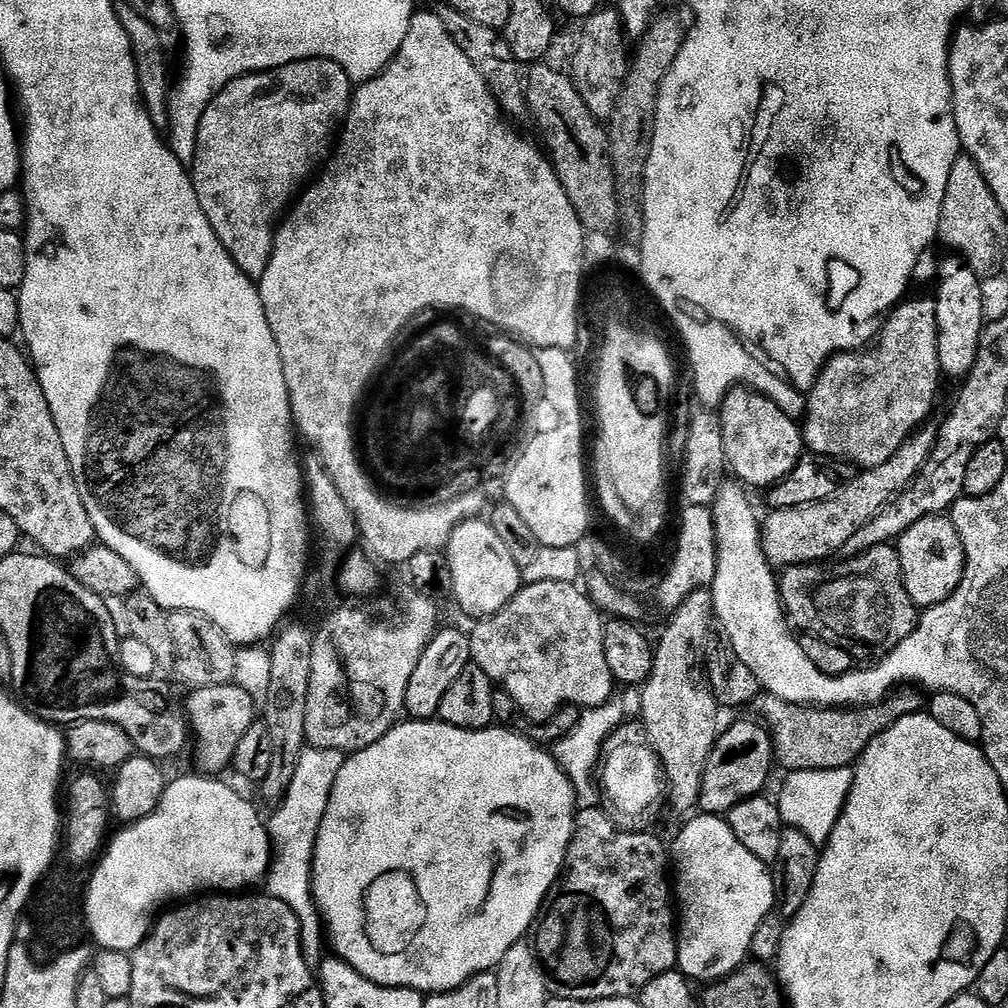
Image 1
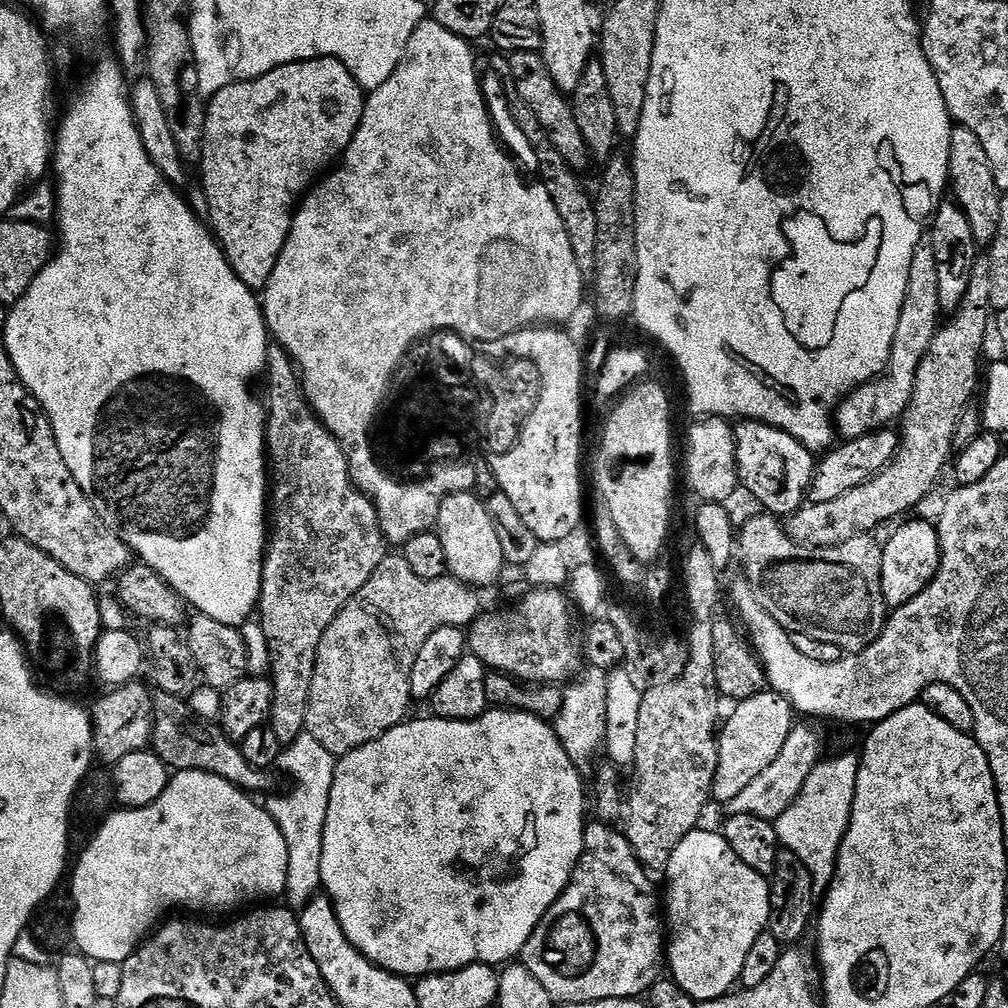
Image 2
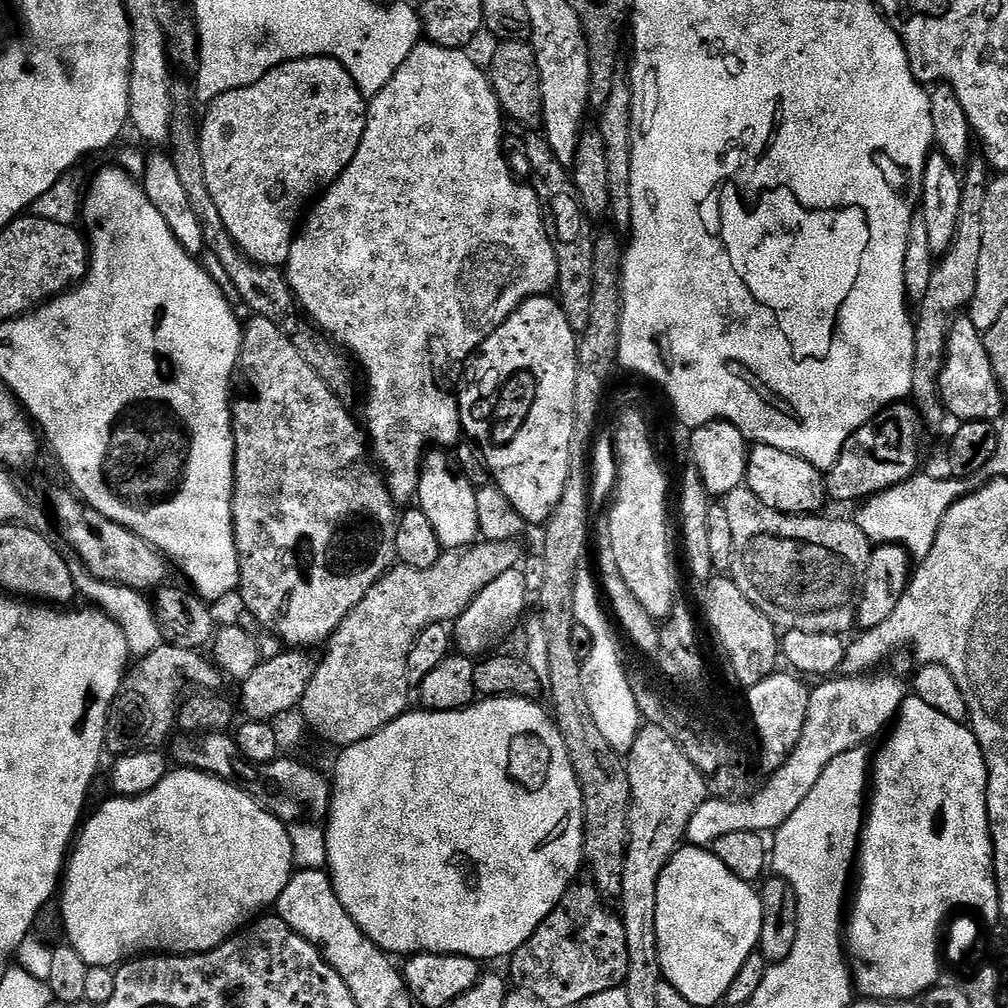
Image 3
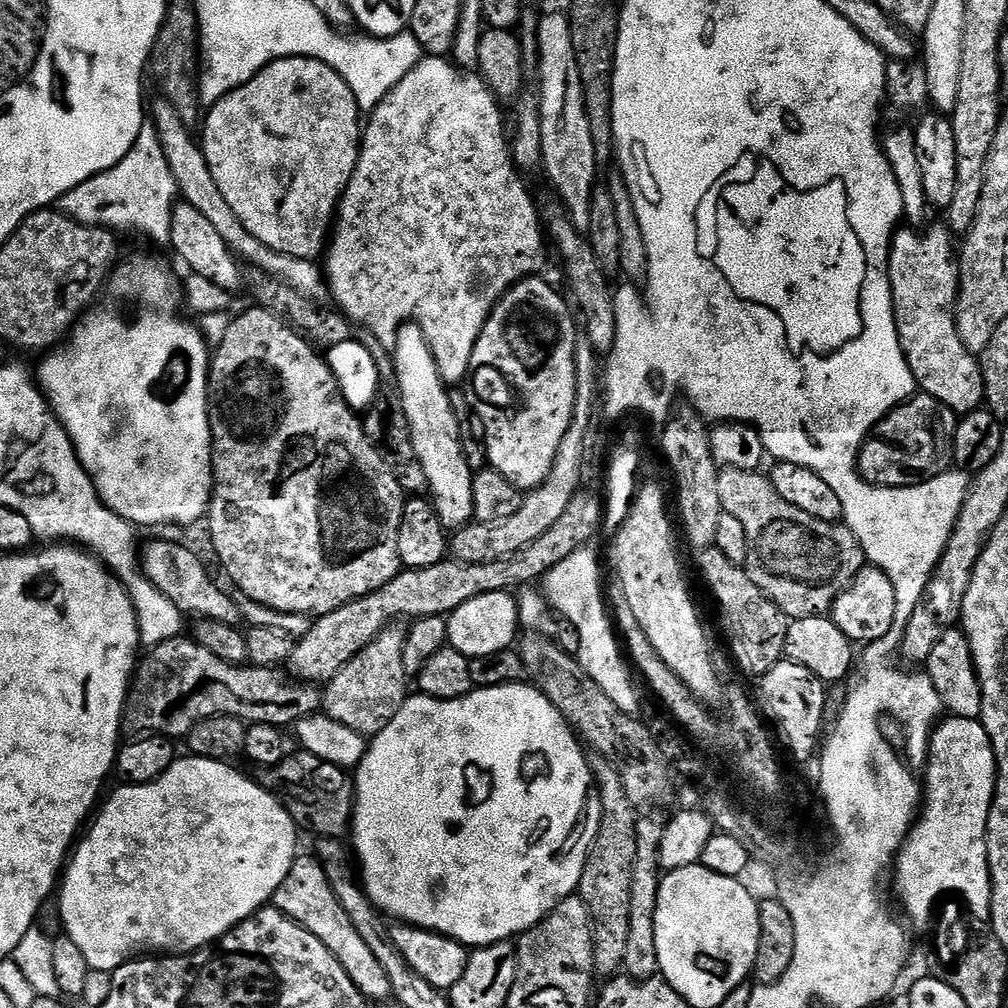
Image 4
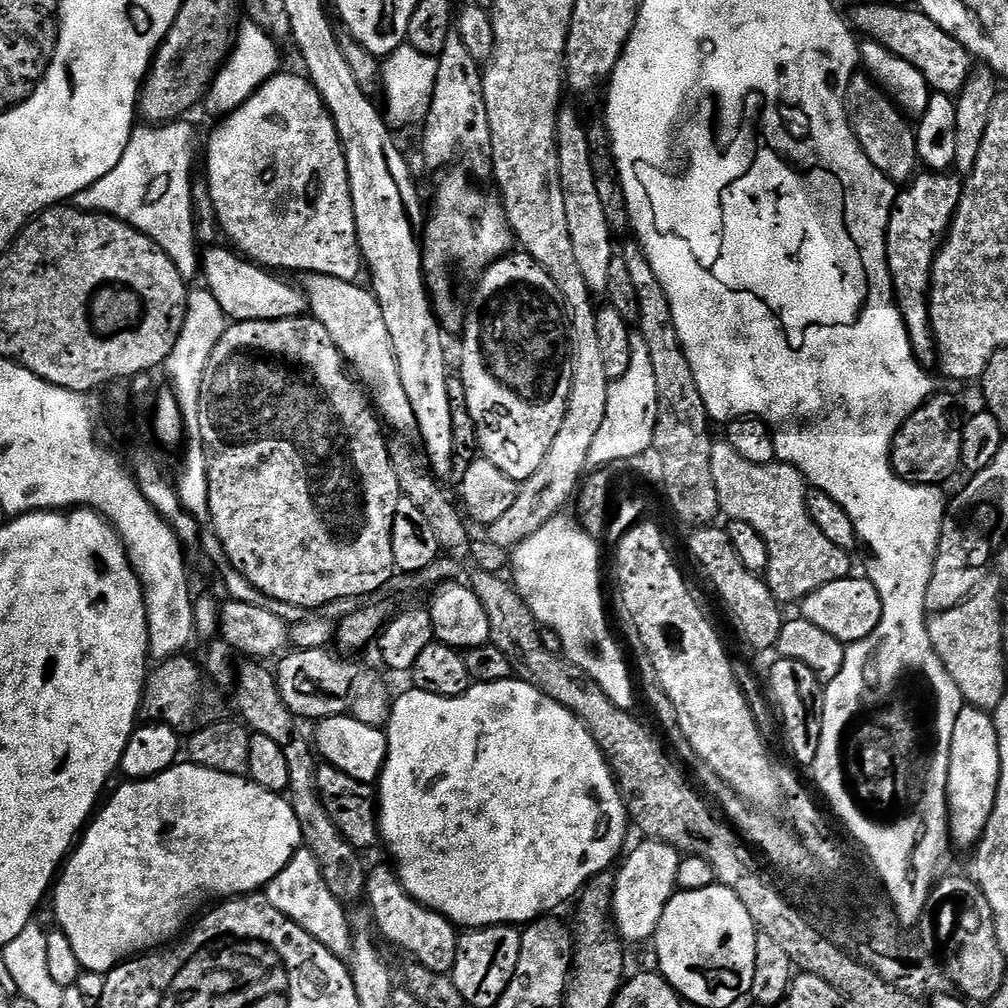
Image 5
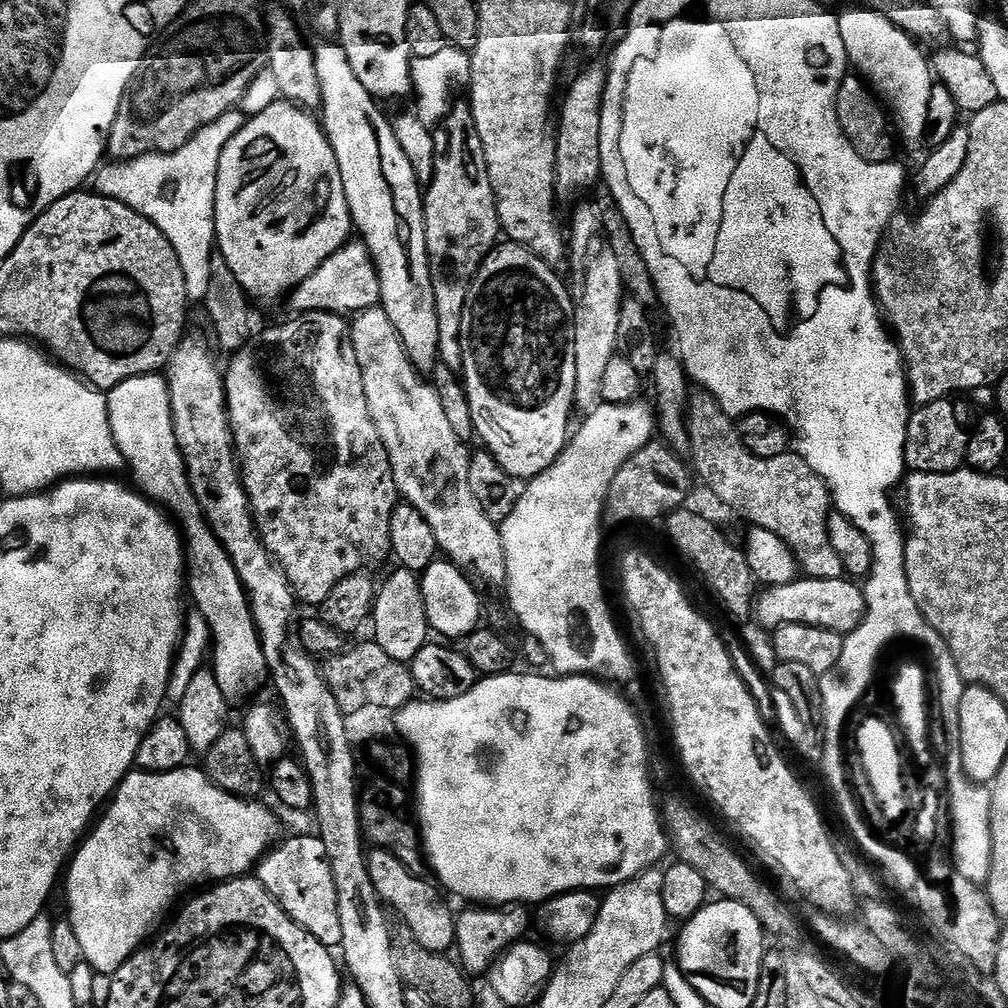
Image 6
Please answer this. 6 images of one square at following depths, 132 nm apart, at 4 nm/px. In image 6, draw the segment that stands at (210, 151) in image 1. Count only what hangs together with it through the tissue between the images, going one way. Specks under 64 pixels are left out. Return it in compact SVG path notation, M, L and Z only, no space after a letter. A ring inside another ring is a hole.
M283 98L273 99L262 110L262 114L247 117L245 124L230 142L226 142L226 150L220 152L220 161L218 162L218 182L216 183L216 248L222 252L226 263L234 272L238 283L247 292L253 301L256 300L276 300L279 296L287 297L292 289L296 288L330 258L338 249L349 243L353 235L354 225L352 215L348 209L348 199L346 190L342 186L342 174L338 166L338 158L334 158L334 150L328 141L328 135L324 133L321 121L316 120L311 111L299 108L297 104L289 104Z

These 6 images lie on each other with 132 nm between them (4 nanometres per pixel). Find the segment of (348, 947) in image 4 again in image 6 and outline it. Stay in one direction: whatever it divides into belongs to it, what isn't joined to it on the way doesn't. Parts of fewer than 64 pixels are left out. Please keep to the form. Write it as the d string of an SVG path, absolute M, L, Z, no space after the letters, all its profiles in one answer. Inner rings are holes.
M311 835L292 836L285 844L277 843L259 861L254 876L262 882L265 890L278 901L281 910L292 921L302 926L314 938L318 938L318 942L322 942L330 950L336 950L342 942L342 922L338 919L338 894L334 886L334 874L330 866L330 858L326 858L326 846L322 846L319 835Z

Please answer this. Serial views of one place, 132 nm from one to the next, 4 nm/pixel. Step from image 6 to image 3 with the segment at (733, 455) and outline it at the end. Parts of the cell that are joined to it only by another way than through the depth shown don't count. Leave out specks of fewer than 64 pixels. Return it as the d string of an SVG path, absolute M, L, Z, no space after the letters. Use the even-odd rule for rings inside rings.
M745 486L734 490L722 500L726 515L730 517L730 531L734 533L734 558L732 581L774 622L780 630L806 630L806 634L834 634L843 637L844 632L857 627L856 608L860 605L860 590L864 587L864 575L872 557L873 541L851 519L827 520L824 514L791 516L778 510L770 510L762 498L758 498Z

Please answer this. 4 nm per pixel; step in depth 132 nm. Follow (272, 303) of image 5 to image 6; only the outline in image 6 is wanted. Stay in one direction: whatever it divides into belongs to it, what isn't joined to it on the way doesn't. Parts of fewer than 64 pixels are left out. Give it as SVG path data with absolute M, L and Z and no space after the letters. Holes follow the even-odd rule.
M349 242L338 249L310 278L303 280L299 286L292 289L293 313L334 312L337 314L359 314L377 307L380 301L380 279L376 264L372 261L370 250L363 242Z

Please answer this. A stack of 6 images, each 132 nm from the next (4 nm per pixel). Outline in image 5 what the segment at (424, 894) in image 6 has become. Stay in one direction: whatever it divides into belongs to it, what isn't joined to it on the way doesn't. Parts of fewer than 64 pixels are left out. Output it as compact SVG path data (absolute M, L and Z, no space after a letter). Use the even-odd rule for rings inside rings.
M387 863L368 868L368 882L364 887L366 901L372 907L371 919L375 931L385 936L396 948L412 955L415 963L426 966L426 970L451 973L456 955L458 954L457 925L447 920L442 914L430 910L425 904L419 904L415 898L402 886L400 877Z

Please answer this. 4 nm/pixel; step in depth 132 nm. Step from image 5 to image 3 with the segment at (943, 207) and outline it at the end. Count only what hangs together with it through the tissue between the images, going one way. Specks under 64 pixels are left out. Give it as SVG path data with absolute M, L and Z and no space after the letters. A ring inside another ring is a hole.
M961 314L952 321L950 343L939 385L947 415L951 419L953 416L956 422L966 420L996 422L1005 415L1006 397L998 386L998 378L994 374L990 354L986 354L984 337L967 314Z

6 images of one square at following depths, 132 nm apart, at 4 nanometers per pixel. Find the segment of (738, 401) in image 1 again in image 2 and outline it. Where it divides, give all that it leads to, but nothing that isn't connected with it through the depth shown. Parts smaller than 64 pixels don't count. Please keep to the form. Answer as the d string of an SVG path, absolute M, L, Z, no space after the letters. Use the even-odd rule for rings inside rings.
M741 420L735 425L736 475L739 483L761 504L765 513L777 518L793 516L806 503L806 493L812 481L817 461L814 454L798 438L780 428L757 420Z

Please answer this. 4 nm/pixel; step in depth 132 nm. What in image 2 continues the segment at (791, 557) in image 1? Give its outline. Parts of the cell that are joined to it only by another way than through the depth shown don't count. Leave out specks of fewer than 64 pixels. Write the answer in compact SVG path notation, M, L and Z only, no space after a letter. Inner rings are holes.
M986 258L977 259L972 267L972 273L968 279L968 289L957 306L955 312L947 317L946 322L941 323L934 334L934 342L930 342L930 350L926 350L926 358L918 366L918 374L914 382L914 394L910 398L910 406L904 411L902 425L899 429L900 449L890 464L874 478L862 482L862 486L854 486L847 494L839 498L833 498L830 502L818 502L817 504L805 503L803 508L798 509L793 516L787 517L786 527L790 538L794 542L806 548L829 548L838 546L842 542L850 542L850 538L867 536L875 533L875 528L888 524L891 520L899 521L907 517L928 495L932 487L940 480L944 467L949 467L954 456L952 443L958 430L958 422L964 412L969 411L972 395L977 395L978 381L982 376L982 364L976 359L984 348L984 335L990 332L990 312L988 308L992 304L992 267Z

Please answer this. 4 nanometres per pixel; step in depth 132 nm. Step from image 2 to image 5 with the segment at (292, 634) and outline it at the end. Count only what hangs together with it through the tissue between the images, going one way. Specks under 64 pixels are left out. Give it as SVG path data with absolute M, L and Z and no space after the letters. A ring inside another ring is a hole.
M305 314L296 316L293 320L229 323L221 341L210 355L205 378L202 380L201 424L202 442L208 456L209 510L213 516L214 530L225 547L226 558L234 569L240 572L242 578L250 582L250 586L272 599L277 599L278 602L309 610L320 609L324 603L333 602L338 598L368 598L372 596L371 592L379 593L381 588L386 586L386 582L390 581L393 573L397 571L392 527L394 510L398 510L398 502L402 498L398 474L392 465L389 441L384 441L385 429L365 389L350 375L344 355L336 349L334 338L330 338L322 322Z

